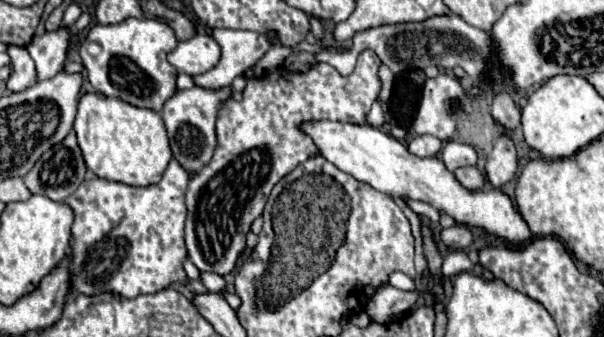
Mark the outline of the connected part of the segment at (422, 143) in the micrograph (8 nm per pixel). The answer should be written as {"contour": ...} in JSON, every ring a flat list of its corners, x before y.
{"contour":[[416,136,408,144,408,150,420,158,432,158,440,152,440,148,442,148,442,142,434,136]]}

